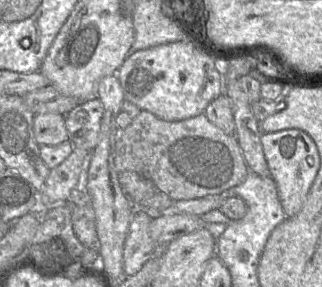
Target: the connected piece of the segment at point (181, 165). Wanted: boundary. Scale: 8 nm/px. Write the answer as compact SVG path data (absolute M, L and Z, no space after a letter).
M141 110L124 129L116 129L114 165L118 176L119 172L136 172L152 181L159 191L173 201L219 194L242 183L250 172L235 136L213 125L204 114L180 121L166 121L146 110Z

